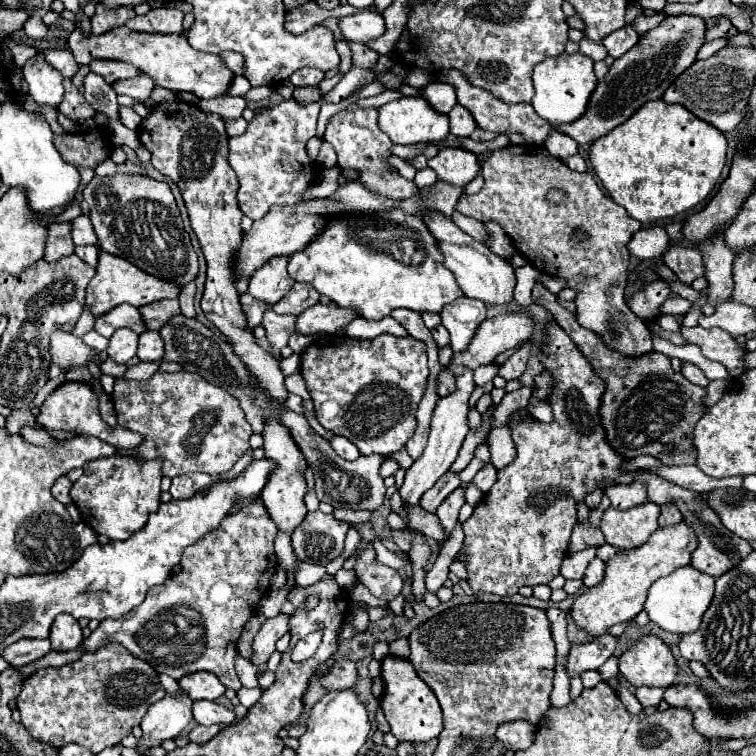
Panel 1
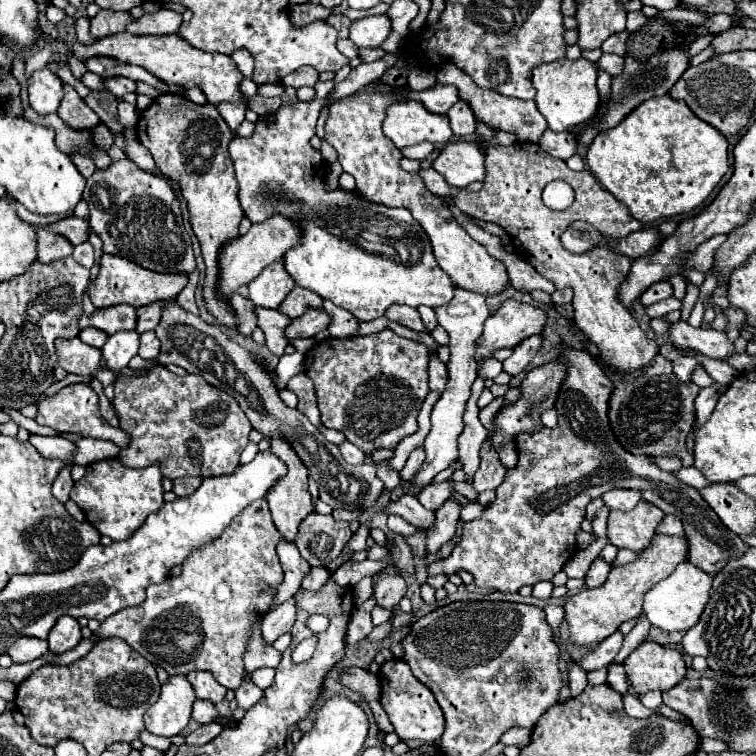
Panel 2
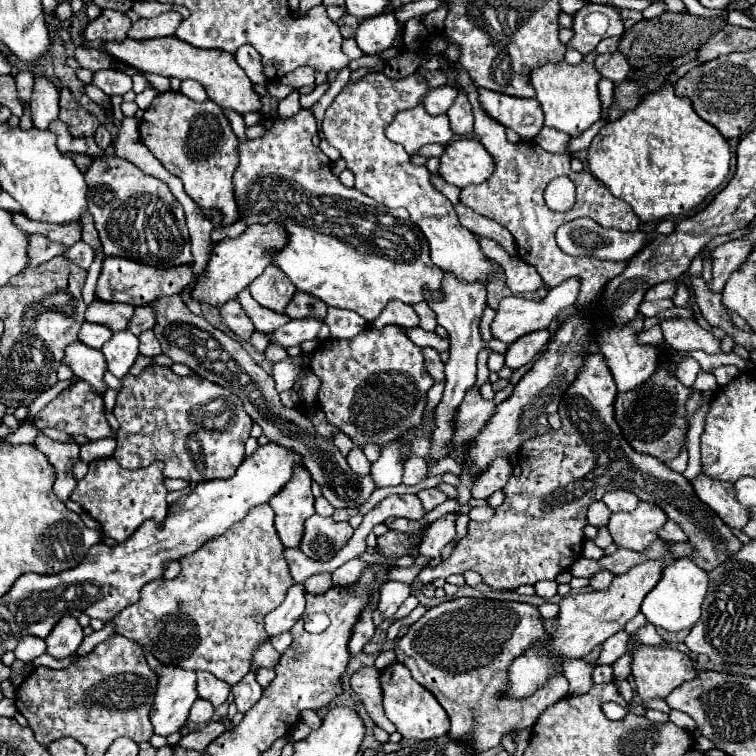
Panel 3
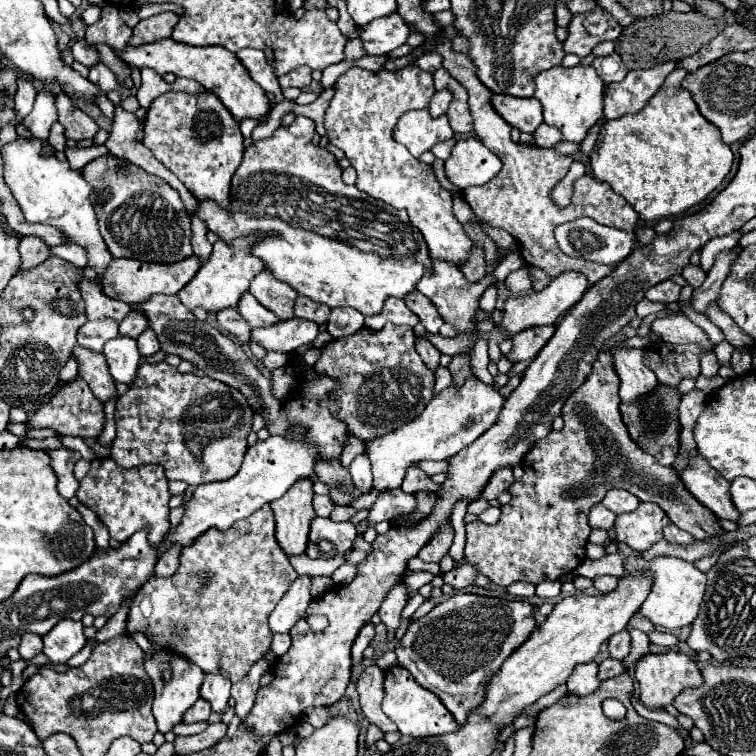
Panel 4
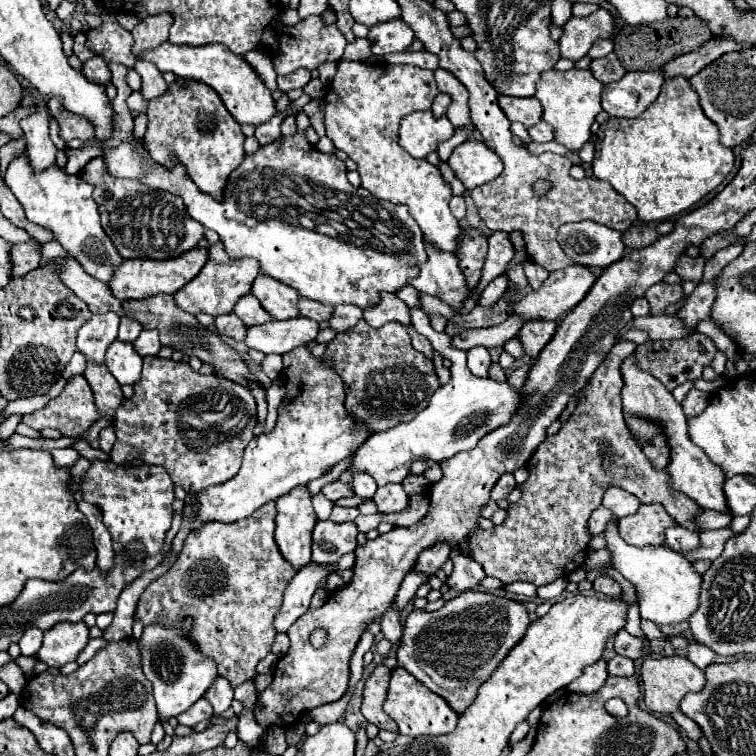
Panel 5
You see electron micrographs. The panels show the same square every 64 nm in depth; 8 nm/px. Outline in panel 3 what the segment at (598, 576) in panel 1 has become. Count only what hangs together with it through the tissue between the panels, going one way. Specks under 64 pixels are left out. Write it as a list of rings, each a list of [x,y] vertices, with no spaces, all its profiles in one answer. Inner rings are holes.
[[[600,568],[600,570],[596,570],[592,576],[590,576],[590,586],[594,588],[594,590],[604,590],[604,588],[608,588],[608,584],[612,582],[612,572],[610,570],[606,570],[606,568]]]

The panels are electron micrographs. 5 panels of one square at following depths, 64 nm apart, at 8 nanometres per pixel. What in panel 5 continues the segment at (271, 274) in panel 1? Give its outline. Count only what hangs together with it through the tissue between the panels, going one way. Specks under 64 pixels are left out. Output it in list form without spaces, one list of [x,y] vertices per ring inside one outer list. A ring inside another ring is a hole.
[[[258,274],[250,292],[260,300],[262,308],[274,316],[274,320],[288,320],[298,316],[298,292],[294,292],[280,280]]]

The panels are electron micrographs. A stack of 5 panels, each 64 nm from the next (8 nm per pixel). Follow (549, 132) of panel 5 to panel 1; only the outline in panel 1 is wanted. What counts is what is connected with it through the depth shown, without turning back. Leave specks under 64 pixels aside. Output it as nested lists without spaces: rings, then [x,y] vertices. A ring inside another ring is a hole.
[[[552,134],[552,136],[548,136],[544,146],[546,146],[546,150],[552,156],[556,156],[560,160],[564,160],[564,158],[568,158],[572,154],[578,154],[578,142],[574,142],[570,136],[564,136],[564,134]]]

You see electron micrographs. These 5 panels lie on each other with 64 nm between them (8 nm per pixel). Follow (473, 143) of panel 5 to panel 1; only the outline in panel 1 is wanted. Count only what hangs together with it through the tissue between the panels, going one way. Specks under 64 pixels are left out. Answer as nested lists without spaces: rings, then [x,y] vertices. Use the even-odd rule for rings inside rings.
[[[442,148],[434,158],[428,160],[428,168],[432,168],[440,180],[460,186],[472,182],[480,172],[476,154],[462,148]]]

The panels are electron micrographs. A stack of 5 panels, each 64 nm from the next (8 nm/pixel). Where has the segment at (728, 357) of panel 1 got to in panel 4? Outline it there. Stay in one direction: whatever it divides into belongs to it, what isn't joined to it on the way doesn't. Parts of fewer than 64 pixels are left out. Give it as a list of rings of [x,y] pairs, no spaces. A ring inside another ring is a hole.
[[[684,314],[656,318],[652,324],[652,332],[658,334],[668,344],[698,344],[704,350],[712,350],[714,344],[708,340],[706,332],[690,322]]]

